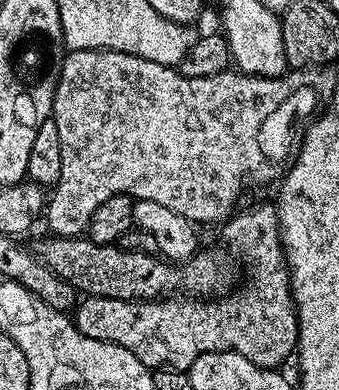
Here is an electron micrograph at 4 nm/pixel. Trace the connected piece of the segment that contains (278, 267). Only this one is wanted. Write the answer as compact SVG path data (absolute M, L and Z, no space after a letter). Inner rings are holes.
M274 204L259 205L253 209L247 209L236 212L234 215L222 222L221 229L223 229L223 237L236 249L234 252L241 258L243 256L242 264L245 266L245 285L247 281L247 289L240 288L238 290L239 297L236 295L223 295L218 299L183 299L187 301L178 301L180 298L175 295L168 296L166 299L156 299L154 301L122 301L121 299L105 299L104 297L88 297L84 296L82 300L74 306L73 320L75 326L82 331L89 339L101 339L102 341L112 341L121 347L125 347L129 351L133 351L133 355L137 355L137 359L141 359L141 363L146 365L152 371L159 371L162 369L177 369L180 371L187 371L194 360L205 355L206 353L216 353L217 351L229 351L237 355L245 355L245 359L249 359L249 363L253 363L262 369L278 370L279 364L286 359L287 356L296 352L299 343L299 320L297 319L297 311L295 310L295 300L291 294L291 272L287 269L287 259L283 255L283 240L281 240L281 231L279 230L279 211ZM243 301L267 301L267 313L263 309L250 309Z

